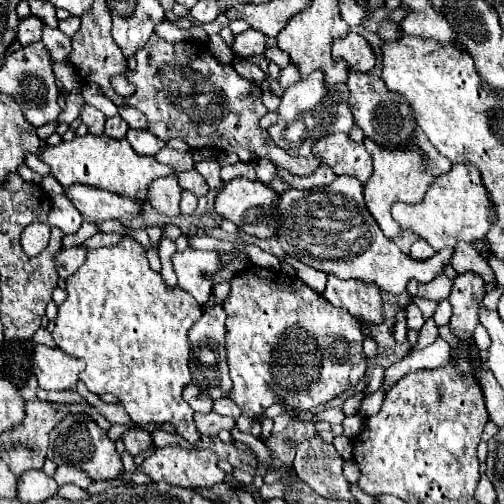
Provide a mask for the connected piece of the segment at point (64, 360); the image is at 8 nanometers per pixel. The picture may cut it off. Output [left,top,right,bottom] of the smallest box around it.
[32,346,84,390]

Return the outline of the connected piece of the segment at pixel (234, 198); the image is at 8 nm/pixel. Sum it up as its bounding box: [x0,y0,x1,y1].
[216,178,278,238]

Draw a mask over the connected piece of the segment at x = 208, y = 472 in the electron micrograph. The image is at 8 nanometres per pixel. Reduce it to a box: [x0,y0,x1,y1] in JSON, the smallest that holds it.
[142,444,226,488]

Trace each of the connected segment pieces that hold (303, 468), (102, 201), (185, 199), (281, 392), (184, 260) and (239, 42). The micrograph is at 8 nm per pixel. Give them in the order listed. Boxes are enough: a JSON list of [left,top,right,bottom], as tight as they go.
[[294,438,356,502],[66,184,142,222],[180,192,198,216],[224,266,366,418],[170,248,220,306],[232,30,264,58]]

